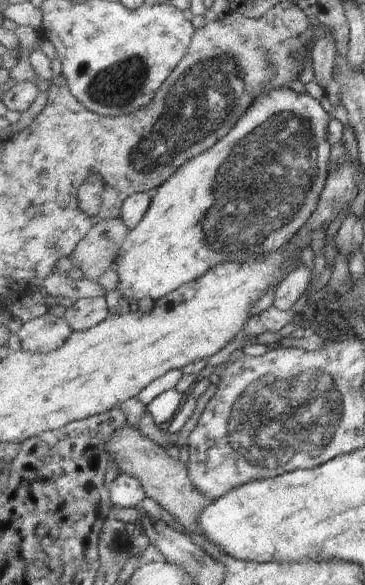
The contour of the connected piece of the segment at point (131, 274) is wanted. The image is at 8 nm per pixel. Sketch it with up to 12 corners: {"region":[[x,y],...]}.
{"region":[[290,88],[188,160],[130,230],[155,303],[282,250],[314,216],[325,102]]}

